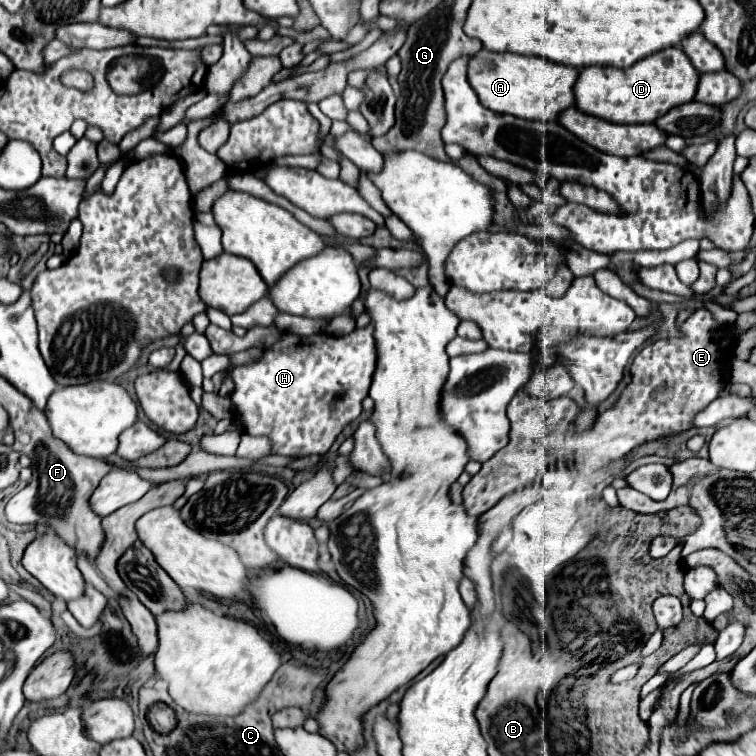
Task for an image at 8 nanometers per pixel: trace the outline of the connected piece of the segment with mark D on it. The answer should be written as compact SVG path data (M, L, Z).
M674 46L674 50L642 58L642 62L626 70L606 70L606 66L580 68L578 82L574 84L574 100L578 110L614 124L652 124L654 118L660 118L670 108L694 100L696 86L698 72L684 50Z

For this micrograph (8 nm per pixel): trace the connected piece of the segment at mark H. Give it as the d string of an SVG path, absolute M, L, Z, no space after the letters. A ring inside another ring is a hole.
M364 326L364 328L356 328L354 332L346 334L346 336L328 336L328 334L314 334L310 338L300 338L294 334L284 334L272 348L268 348L260 360L246 364L246 366L236 366L230 370L230 376L234 380L234 392L232 392L232 402L238 410L238 418L244 424L244 430L252 436L268 436L272 440L272 452L274 454L282 454L282 456L310 456L310 454L326 454L332 446L332 442L336 440L336 436L344 430L346 424L350 424L352 420L356 420L362 412L362 400L368 396L368 388L372 382L372 374L376 370L376 350L374 350L374 326Z

